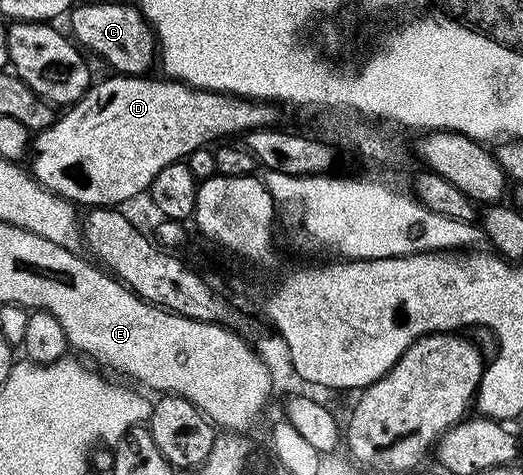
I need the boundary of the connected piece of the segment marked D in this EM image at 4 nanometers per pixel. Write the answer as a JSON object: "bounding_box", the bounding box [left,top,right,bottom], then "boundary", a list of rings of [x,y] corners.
{"bounding_box":[31,73,282,209],"boundary":[[[113,73],[110,74],[110,76],[110,79],[105,79],[102,81],[102,83],[99,83],[99,81],[94,82],[92,86],[89,88],[89,90],[86,92],[86,94],[82,96],[82,98],[78,100],[77,103],[73,104],[68,109],[62,110],[60,114],[58,114],[56,118],[54,118],[53,123],[49,127],[45,127],[42,129],[42,131],[36,132],[35,138],[32,140],[31,143],[31,159],[33,155],[33,167],[31,166],[31,174],[33,178],[36,179],[38,183],[41,183],[49,191],[53,191],[57,195],[62,195],[64,199],[69,200],[70,204],[77,205],[77,203],[82,203],[82,205],[85,206],[85,209],[92,209],[95,207],[116,208],[118,205],[125,205],[121,203],[127,202],[128,199],[135,198],[136,195],[144,196],[146,192],[148,192],[149,186],[151,185],[151,181],[155,181],[155,176],[157,176],[159,172],[162,171],[162,169],[167,169],[167,165],[171,165],[172,163],[180,163],[182,161],[188,160],[189,155],[192,154],[193,151],[199,149],[200,147],[208,147],[210,145],[216,144],[218,141],[221,141],[216,141],[216,139],[221,139],[224,137],[224,135],[239,134],[238,136],[240,136],[242,133],[248,133],[250,131],[263,130],[265,128],[276,128],[279,123],[277,122],[277,118],[280,117],[282,111],[282,108],[278,106],[278,104],[276,103],[271,103],[268,101],[258,101],[256,99],[242,99],[239,95],[226,95],[224,91],[203,91],[200,87],[191,87],[188,83],[174,81],[168,77],[160,77],[161,79],[149,79],[153,77],[142,77],[139,75],[123,75],[120,73]]]}

